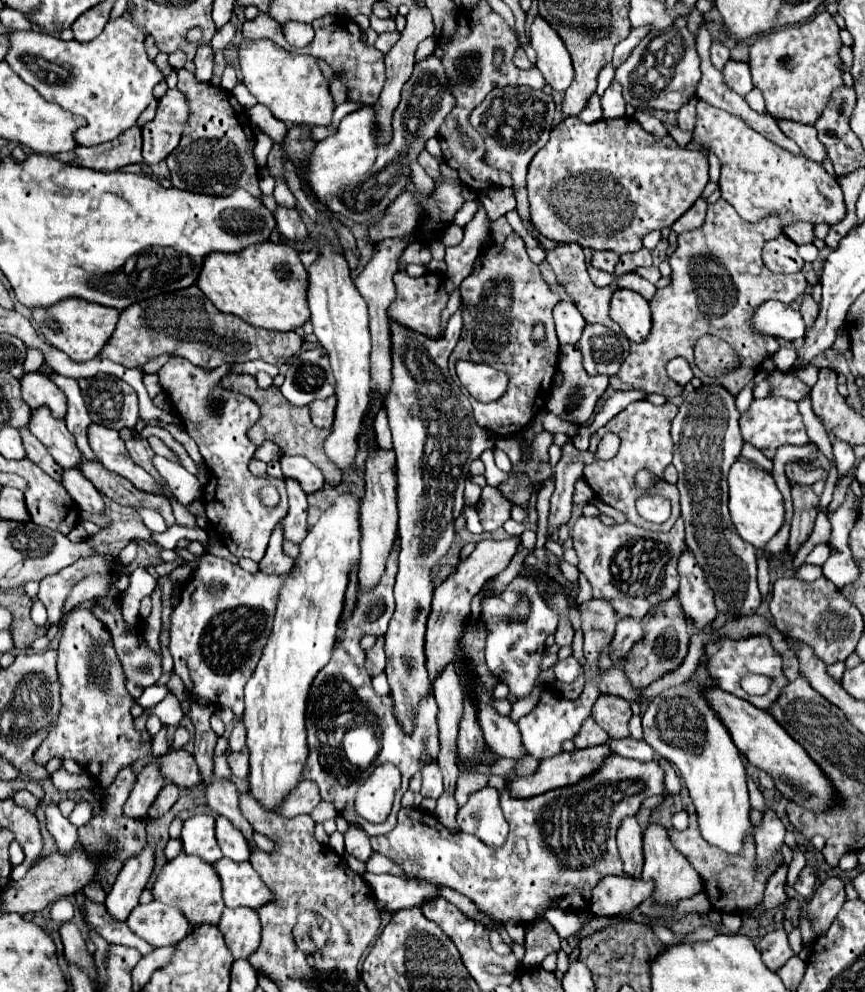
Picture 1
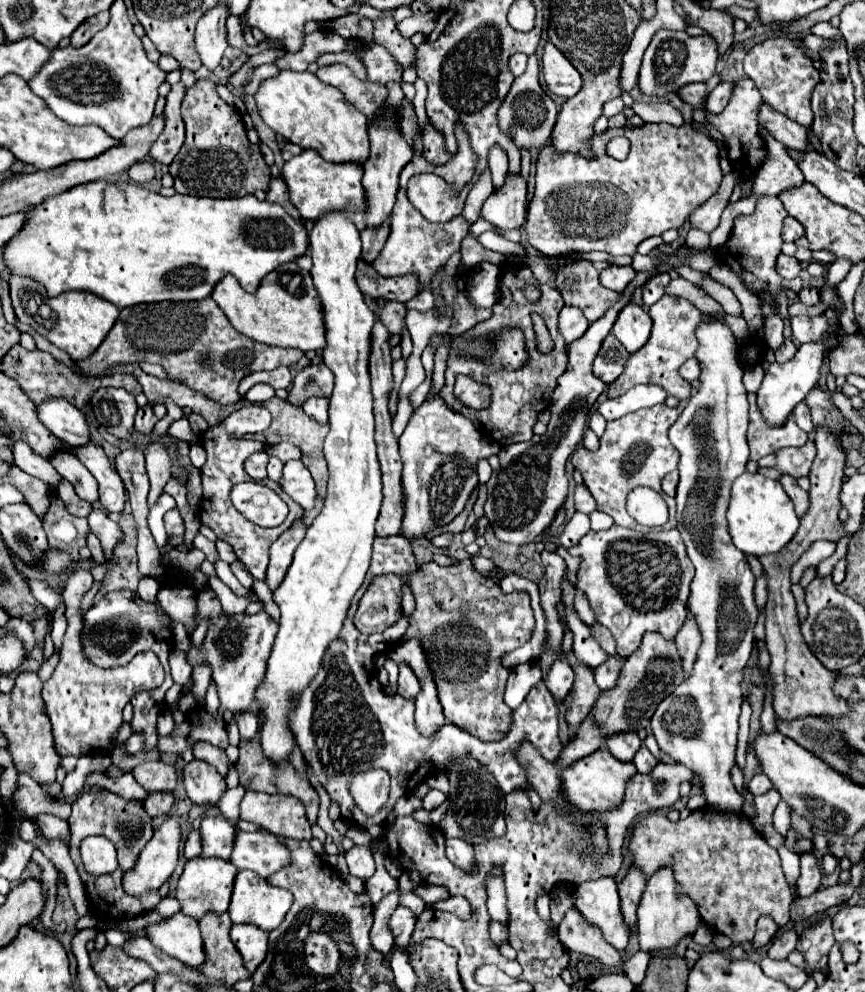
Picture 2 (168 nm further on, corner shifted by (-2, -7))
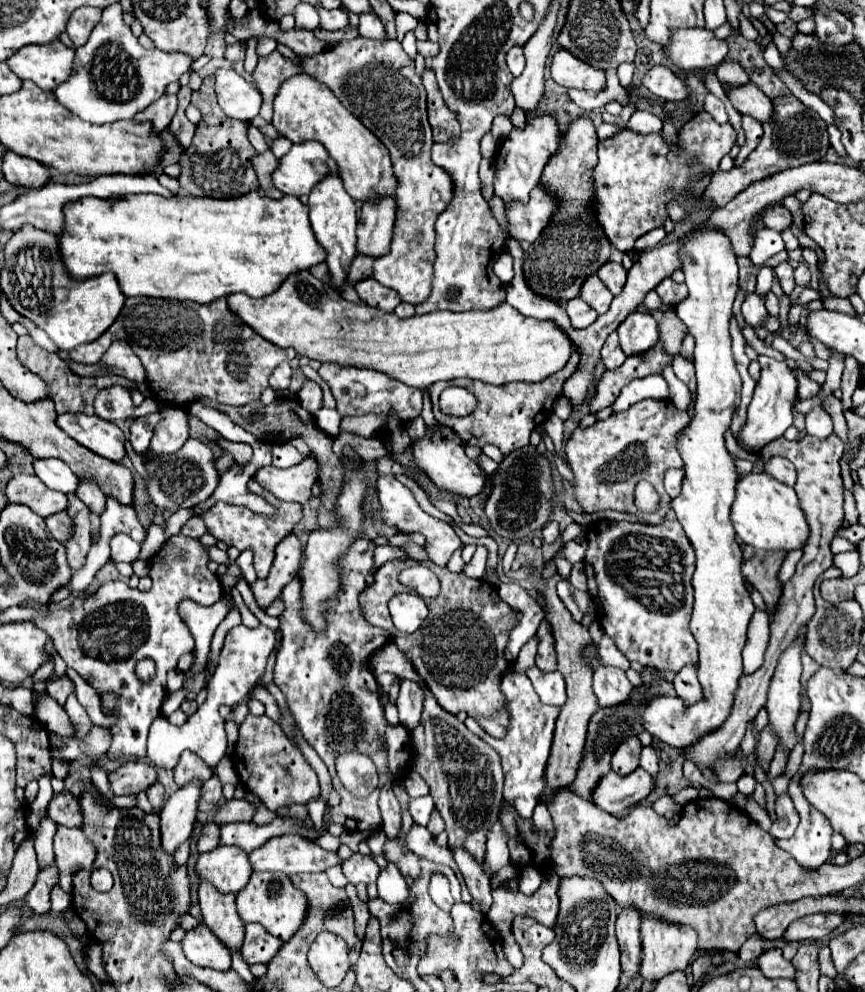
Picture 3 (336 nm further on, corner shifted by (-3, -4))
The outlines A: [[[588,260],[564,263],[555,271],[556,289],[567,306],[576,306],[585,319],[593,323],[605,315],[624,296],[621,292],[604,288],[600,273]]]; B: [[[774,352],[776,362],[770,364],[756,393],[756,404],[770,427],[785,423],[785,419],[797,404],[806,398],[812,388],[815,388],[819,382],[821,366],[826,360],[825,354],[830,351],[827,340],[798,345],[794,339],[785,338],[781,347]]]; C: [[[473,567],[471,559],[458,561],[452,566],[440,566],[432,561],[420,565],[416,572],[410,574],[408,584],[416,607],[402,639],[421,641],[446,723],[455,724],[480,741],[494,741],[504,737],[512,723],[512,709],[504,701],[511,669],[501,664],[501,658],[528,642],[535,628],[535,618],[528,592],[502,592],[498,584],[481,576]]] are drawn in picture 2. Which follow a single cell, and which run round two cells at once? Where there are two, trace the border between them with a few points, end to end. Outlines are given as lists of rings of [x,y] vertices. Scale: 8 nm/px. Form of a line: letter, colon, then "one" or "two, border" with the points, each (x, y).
A: one
B: two, border (798, 345), (794, 354), (787, 361), (776, 362)
C: one

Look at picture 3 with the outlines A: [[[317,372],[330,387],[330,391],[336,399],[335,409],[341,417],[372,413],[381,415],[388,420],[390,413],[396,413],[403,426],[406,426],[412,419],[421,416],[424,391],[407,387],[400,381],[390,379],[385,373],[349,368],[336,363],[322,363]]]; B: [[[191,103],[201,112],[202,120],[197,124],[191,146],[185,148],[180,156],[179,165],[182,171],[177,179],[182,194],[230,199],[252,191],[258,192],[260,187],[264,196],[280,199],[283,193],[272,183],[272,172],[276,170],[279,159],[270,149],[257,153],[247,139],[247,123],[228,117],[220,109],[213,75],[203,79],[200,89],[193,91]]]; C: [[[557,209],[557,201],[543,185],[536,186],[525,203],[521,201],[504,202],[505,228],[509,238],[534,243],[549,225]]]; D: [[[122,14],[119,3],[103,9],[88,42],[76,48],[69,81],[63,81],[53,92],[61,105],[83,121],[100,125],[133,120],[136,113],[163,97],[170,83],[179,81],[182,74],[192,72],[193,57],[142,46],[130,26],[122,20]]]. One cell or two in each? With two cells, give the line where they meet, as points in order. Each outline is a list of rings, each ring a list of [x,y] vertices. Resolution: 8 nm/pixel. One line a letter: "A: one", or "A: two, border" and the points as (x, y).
A: one
B: two, border (257, 153), (252, 158), (251, 165), (259, 186)
C: one
D: one

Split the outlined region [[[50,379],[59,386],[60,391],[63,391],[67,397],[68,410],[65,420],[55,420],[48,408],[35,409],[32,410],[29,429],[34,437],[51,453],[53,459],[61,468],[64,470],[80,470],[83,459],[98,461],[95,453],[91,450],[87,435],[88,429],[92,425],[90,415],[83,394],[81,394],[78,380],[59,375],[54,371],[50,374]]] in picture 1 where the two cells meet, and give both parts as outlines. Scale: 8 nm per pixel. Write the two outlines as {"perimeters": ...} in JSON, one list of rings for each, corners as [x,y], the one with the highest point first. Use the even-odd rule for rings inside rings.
{"perimeters":[[[[54,371],[50,374],[50,379],[59,386],[60,391],[63,391],[67,397],[68,410],[64,423],[66,423],[67,430],[71,432],[72,437],[76,439],[76,445],[82,458],[88,461],[98,461],[88,440],[87,433],[92,422],[78,380],[59,375]]],[[[48,408],[32,410],[29,429],[64,470],[80,470],[82,454],[64,420],[55,420]]]]}

